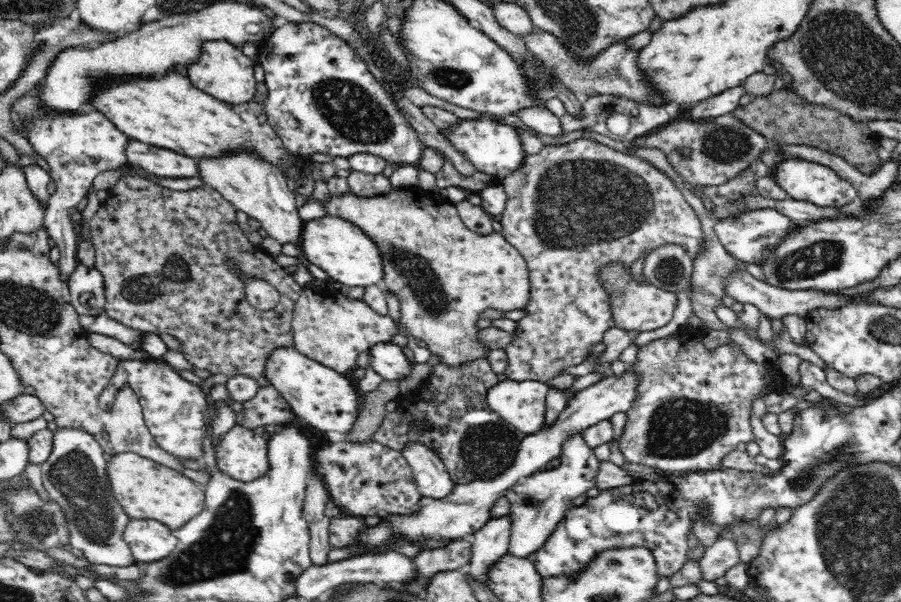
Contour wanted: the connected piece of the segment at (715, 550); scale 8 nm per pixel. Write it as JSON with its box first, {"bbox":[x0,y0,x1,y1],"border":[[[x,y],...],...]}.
{"bbox":[698,538,741,582],"border":[[[719,538],[717,542],[705,550],[698,562],[702,581],[721,582],[726,571],[741,562],[739,546],[734,539]]]}

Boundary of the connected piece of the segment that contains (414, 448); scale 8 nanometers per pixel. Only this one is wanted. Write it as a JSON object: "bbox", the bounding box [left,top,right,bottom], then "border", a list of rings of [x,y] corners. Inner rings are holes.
{"bbox":[402,444,456,500],"border":[[[410,444],[402,450],[402,454],[410,463],[416,488],[423,497],[442,500],[452,494],[456,483],[433,450],[423,444]]]}

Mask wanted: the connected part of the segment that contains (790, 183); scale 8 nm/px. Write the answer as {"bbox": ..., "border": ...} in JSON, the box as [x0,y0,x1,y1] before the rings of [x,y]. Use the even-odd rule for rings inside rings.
{"bbox":[772,159,858,208],"border":[[[779,159],[777,169],[772,176],[775,178],[775,182],[792,199],[810,202],[824,208],[826,206],[842,208],[842,206],[850,204],[858,196],[858,191],[854,189],[854,186],[842,179],[836,172],[830,170],[827,166],[804,159]]]}

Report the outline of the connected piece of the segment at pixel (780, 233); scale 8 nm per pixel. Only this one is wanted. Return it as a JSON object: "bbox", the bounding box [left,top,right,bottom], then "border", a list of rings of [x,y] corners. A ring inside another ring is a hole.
{"bbox":[714,208,799,264],"border":[[[768,208],[768,210],[744,210],[731,217],[718,219],[714,226],[714,232],[724,248],[732,253],[736,259],[760,264],[763,258],[771,253],[773,246],[778,244],[778,241],[794,227],[799,227],[794,220]]]}

